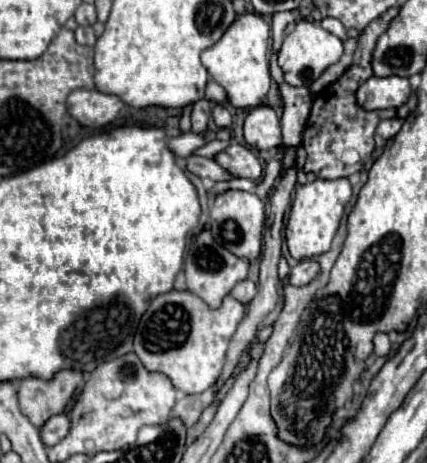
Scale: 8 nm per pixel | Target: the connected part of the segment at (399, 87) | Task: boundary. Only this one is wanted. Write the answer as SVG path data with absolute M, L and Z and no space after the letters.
M371 76L359 90L357 90L357 104L363 110L381 110L381 108L399 108L411 96L411 88L407 78L389 76L377 78Z

